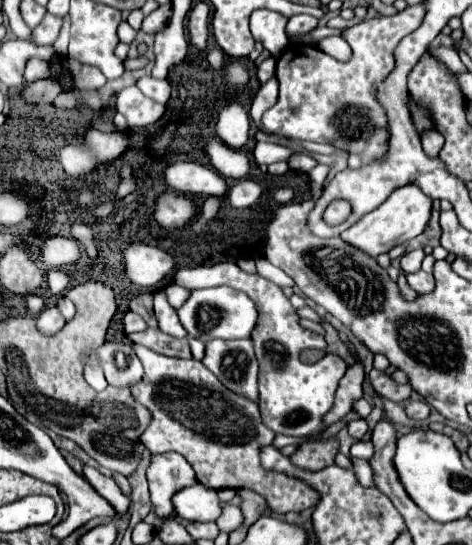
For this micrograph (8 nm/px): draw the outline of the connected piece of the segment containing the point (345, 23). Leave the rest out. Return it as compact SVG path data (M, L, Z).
M336 16L328 21L326 24L327 27L330 28L337 28L337 29L343 29L343 28L350 28L352 26L355 26L356 24L359 24L362 22L359 18L352 18L350 20L345 20L341 16Z

